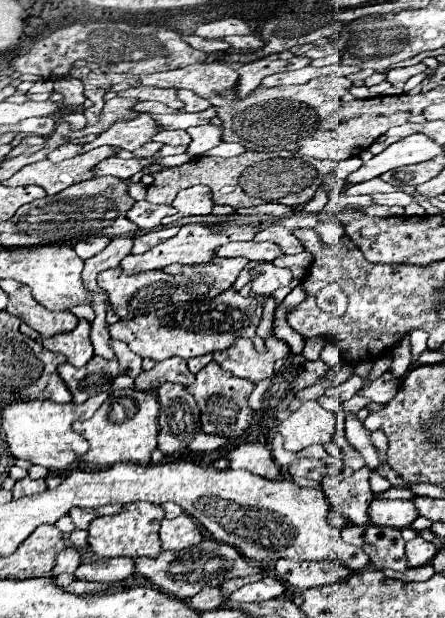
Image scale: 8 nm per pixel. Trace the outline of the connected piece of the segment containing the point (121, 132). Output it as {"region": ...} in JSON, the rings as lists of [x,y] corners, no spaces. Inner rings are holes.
{"region":[[[140,113],[132,121],[118,121],[116,125],[112,125],[108,131],[98,135],[92,143],[86,143],[80,153],[86,153],[88,149],[94,149],[100,145],[114,145],[114,147],[134,151],[134,149],[142,147],[144,143],[148,143],[156,131],[158,131],[158,127],[152,121],[152,117],[148,113]]]}

